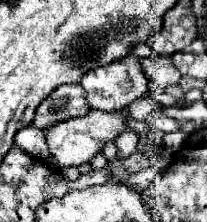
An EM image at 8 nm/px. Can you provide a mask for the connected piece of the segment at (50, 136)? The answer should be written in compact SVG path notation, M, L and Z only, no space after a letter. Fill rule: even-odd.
M90 109L88 115L84 117L74 117L68 119L64 123L58 123L56 127L46 129L46 139L48 139L48 147L50 153L54 155L54 159L58 161L60 167L80 167L84 163L90 163L90 159L102 151L102 147L106 143L114 143L116 137L128 131L128 123L126 123L126 115L122 111L100 111L100 109Z

